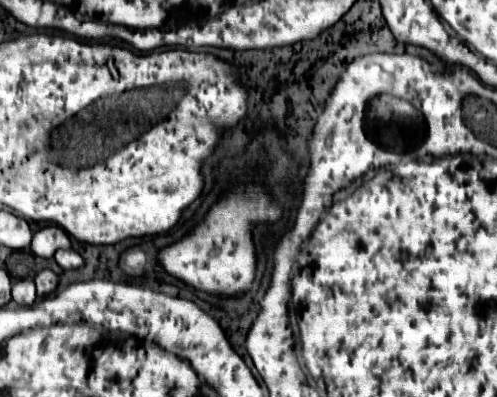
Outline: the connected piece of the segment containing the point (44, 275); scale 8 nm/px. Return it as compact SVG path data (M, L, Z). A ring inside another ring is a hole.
M42 270L36 274L36 288L38 288L40 298L54 292L56 286L58 286L58 276L52 270Z

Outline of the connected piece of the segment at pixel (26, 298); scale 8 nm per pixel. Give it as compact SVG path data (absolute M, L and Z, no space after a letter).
M30 278L18 280L12 286L12 300L18 304L34 304L36 302L36 288Z

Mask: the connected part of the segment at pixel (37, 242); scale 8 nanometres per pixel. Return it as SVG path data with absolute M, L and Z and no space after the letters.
M44 226L44 228L40 228L34 234L32 244L30 244L30 250L36 256L42 256L42 258L52 258L54 252L60 250L60 248L70 248L70 238L60 226Z

